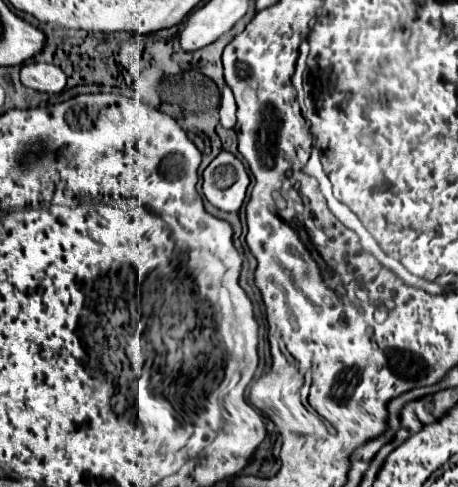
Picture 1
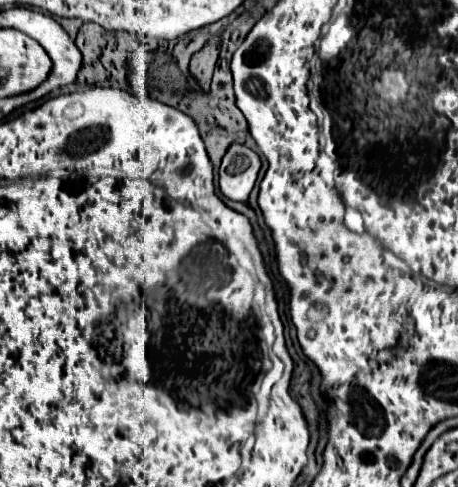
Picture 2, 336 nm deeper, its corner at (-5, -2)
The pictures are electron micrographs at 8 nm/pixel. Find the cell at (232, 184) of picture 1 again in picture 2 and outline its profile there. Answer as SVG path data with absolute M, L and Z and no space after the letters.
M231 144L219 168L221 194L229 200L247 202L249 192L253 190L253 184L257 180L259 168L261 160L251 148L243 144Z

